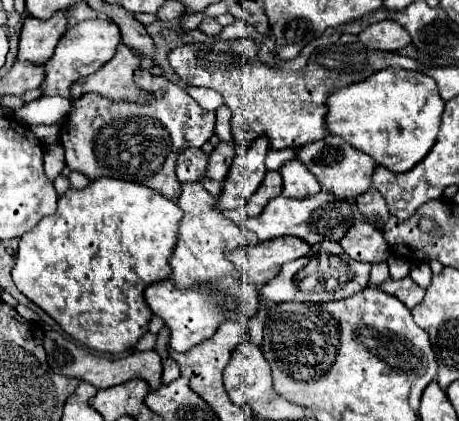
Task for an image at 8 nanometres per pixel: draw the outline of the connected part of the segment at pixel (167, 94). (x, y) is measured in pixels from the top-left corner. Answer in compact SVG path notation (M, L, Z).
M136 70L134 76L136 82L142 82L144 92L152 96L150 102L114 102L94 92L72 100L72 108L60 132L66 164L90 180L102 176L130 180L176 200L180 196L180 182L174 172L176 160L188 146L202 146L210 140L216 114L202 110L184 88L164 76L152 76L148 70Z

